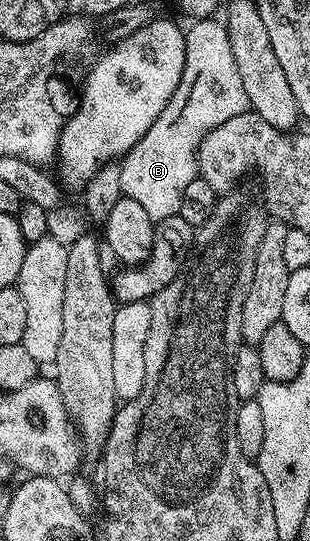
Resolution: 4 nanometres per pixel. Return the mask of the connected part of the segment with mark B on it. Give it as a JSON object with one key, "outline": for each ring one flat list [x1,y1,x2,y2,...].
{"outline":[[197,19,190,25,193,26,184,30,185,66,179,87,175,87,159,119,151,123,151,131,147,131,147,135,143,135,143,139,139,139,139,143,135,143,135,147,131,147,131,151,120,162,122,194,141,204,143,211,147,211,147,215,155,223,176,214,187,183,191,183,199,175,197,149,201,145,202,137,219,127,219,123,249,109,249,100,235,67,235,55,231,55,231,43,224,24,217,19]]}

